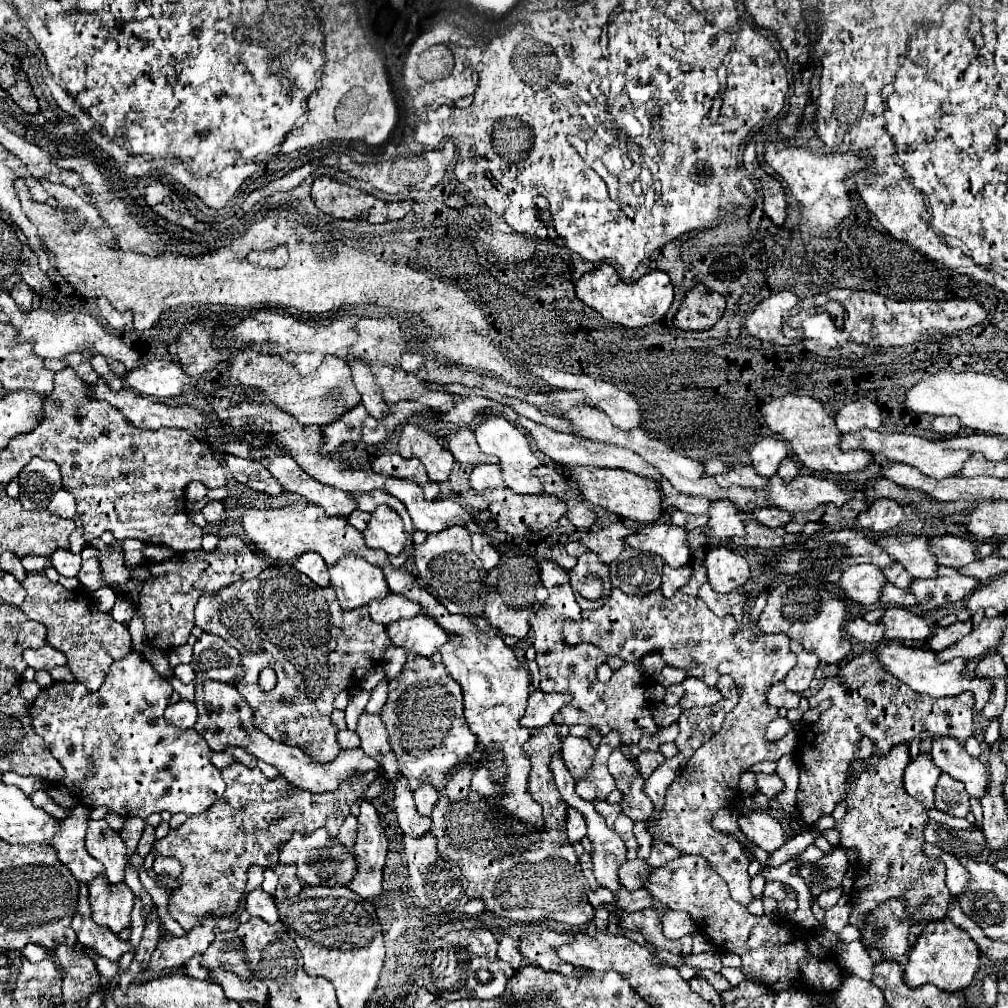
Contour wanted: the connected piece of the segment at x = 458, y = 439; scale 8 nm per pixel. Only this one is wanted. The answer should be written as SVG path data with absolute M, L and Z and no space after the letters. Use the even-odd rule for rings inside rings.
M457 431L451 437L447 437L447 445L455 457L455 461L465 465L479 465L479 463L497 463L493 455L485 455L475 441L473 431Z

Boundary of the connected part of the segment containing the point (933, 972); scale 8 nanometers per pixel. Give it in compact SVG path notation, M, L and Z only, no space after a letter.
M943 919L943 921L927 923L925 931L911 945L909 961L905 965L905 983L911 989L929 983L945 991L957 991L957 989L961 991L973 981L973 975L977 969L979 969L977 943L969 937L965 929L953 925L949 919Z

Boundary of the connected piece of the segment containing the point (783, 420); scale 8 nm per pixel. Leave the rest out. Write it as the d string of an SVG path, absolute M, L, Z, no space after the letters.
M787 395L787 397L777 397L763 405L763 417L773 433L779 433L785 441L789 441L793 455L797 459L813 469L813 471L831 471L831 473L851 473L851 471L861 471L867 465L873 463L873 453L865 449L855 449L855 451L841 451L841 433L837 431L835 419L827 415L823 409L823 403L811 397L797 397L797 395Z

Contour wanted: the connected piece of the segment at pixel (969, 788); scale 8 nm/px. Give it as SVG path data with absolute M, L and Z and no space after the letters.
M933 737L933 749L931 749L933 763L943 771L949 773L953 779L959 779L965 783L965 791L969 797L981 799L987 793L989 787L989 773L987 767L971 757L963 745L949 737Z

